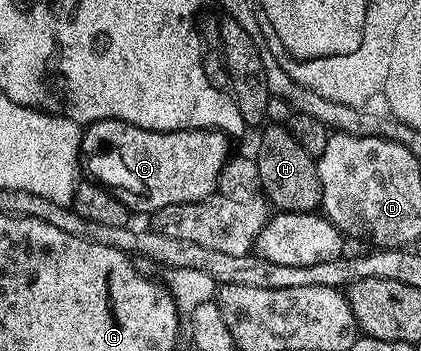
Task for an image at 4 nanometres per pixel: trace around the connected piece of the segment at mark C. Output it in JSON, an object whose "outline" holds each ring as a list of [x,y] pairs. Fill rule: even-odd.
{"outline":[[[94,121],[83,134],[81,161],[92,178],[104,189],[114,191],[127,208],[139,213],[167,209],[177,205],[193,205],[212,196],[219,188],[219,176],[232,156],[232,142],[217,129],[178,129],[172,133],[155,133],[124,121]]]}

